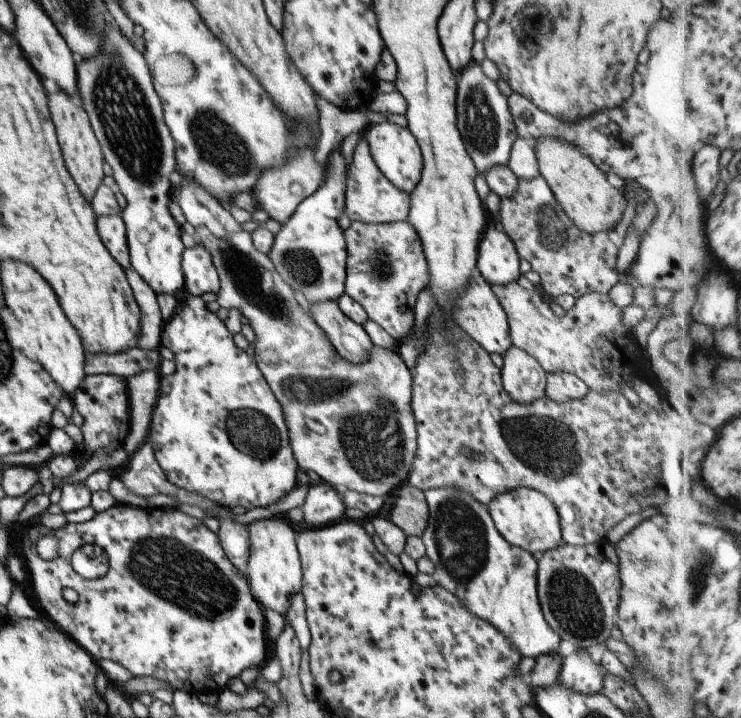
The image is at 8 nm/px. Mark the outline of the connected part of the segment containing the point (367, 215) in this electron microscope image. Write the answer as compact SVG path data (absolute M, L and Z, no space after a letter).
M360 136L352 156L352 162L347 166L347 187L345 190L345 213L352 222L363 223L393 223L406 221L410 212L411 195L400 190L390 182L382 172L369 151L368 141Z

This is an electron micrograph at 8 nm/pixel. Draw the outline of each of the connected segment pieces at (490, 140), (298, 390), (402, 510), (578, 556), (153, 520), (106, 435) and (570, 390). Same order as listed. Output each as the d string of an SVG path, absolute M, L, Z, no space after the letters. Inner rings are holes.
M475 61L459 71L457 84L457 127L466 150L474 162L478 174L482 175L496 165L507 165L510 151L517 139L517 128L508 97L502 94L495 79L491 79Z
M176 176L173 179L174 188L172 188L172 200L176 201L184 211L187 221L195 228L195 238L198 244L206 247L208 254L211 254L214 266L219 274L219 291L217 302L221 307L236 308L240 311L241 316L248 320L249 325L255 334L253 341L255 346L255 363L258 365L260 372L264 375L266 382L272 389L274 396L282 405L283 415L289 434L289 445L293 450L294 458L299 464L299 468L305 472L312 471L320 475L320 478L329 485L332 485L339 493L343 494L348 491L367 494L370 496L382 497L388 494L395 486L404 482L409 477L414 457L417 449L417 426L413 408L411 407L413 380L411 370L408 369L404 360L398 351L386 350L385 348L374 345L371 348L371 355L360 364L354 364L347 361L337 353L334 345L330 342L328 335L320 328L320 325L314 320L311 312L306 312L294 297L294 289L281 277L281 274L275 269L272 259L266 253L261 253L253 245L251 233L244 230L242 225L229 213L229 209L222 206L218 199L215 199L207 190L194 183L191 179L184 179L183 176Z
M404 485L393 505L390 520L407 536L421 538L428 526L429 506L425 491Z
M604 541L546 551L537 570L537 593L548 626L578 649L603 644L617 624L621 578L615 545Z
M116 504L105 511L96 513L92 520L83 523L66 523L62 528L51 529L38 519L32 519L24 524L20 524L14 529L19 533L22 541L22 558L26 564L28 580L31 584L31 590L38 600L38 609L62 629L70 638L78 643L86 652L99 662L101 659L114 661L121 664L124 668L131 670L136 677L156 677L168 684L168 688L173 691L184 690L186 692L199 695L200 693L221 693L228 686L226 682L234 676L240 676L245 668L260 669L266 662L269 655L270 644L267 638L267 626L265 621L264 609L257 602L249 587L249 582L244 576L240 576L239 570L228 560L223 551L219 536L210 531L202 522L202 520L190 515L186 515L176 508L162 509L133 507L132 505ZM44 534L56 536L59 544L59 556L53 560L44 560L36 551L37 539ZM82 545L98 545L107 554L109 560L109 569L104 576L95 579L85 579L81 577L72 568L72 555ZM66 588L72 588L78 593L78 601L70 603L64 599L62 592Z
M114 374L86 375L79 388L72 394L72 402L84 417L81 426L84 434L84 444L80 450L95 453L98 449L107 451L122 446L129 434L131 416L129 413L129 388L127 378Z
M556 371L547 374L545 394L556 402L582 398L588 391L588 385L574 373Z

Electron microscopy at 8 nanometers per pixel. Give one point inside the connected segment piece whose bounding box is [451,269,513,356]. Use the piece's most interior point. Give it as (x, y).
(478, 311)

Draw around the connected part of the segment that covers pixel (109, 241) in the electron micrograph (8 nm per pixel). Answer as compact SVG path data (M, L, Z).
M120 213L97 216L97 231L117 263L126 270L131 267L127 228Z

